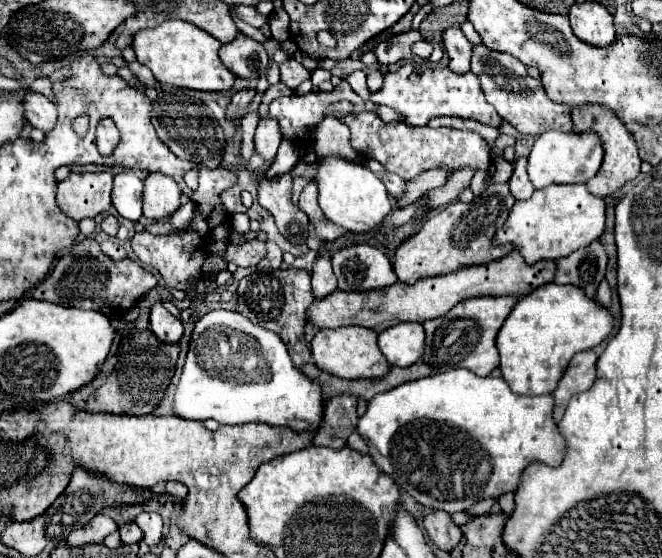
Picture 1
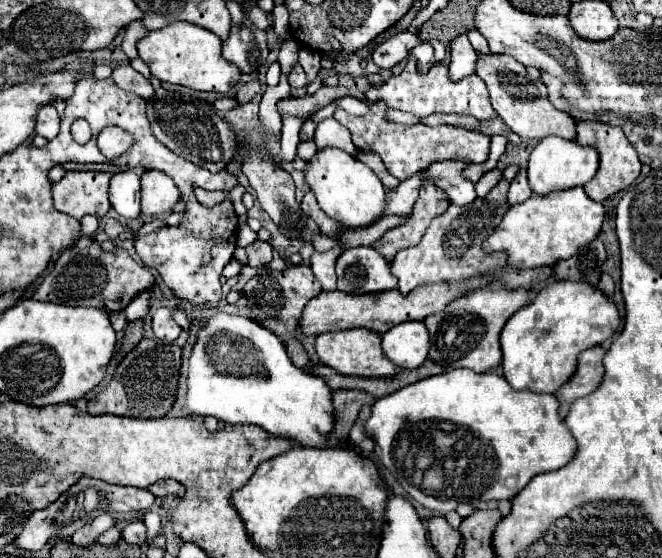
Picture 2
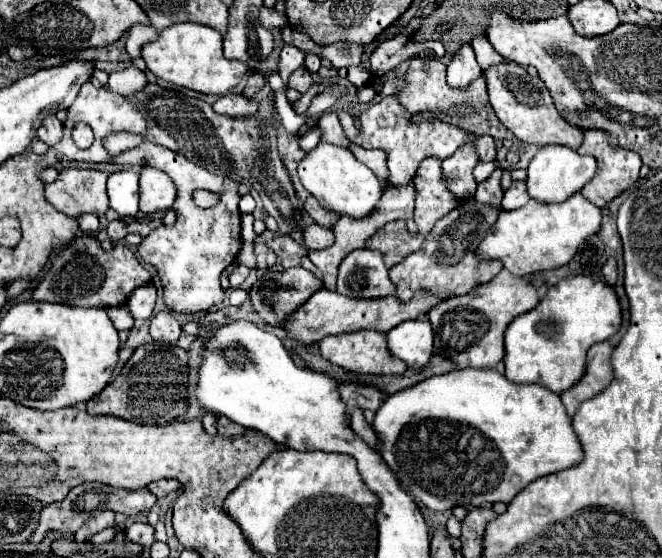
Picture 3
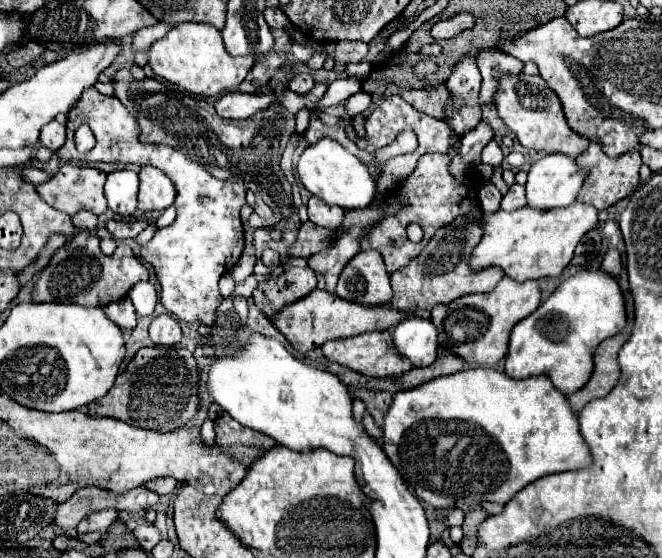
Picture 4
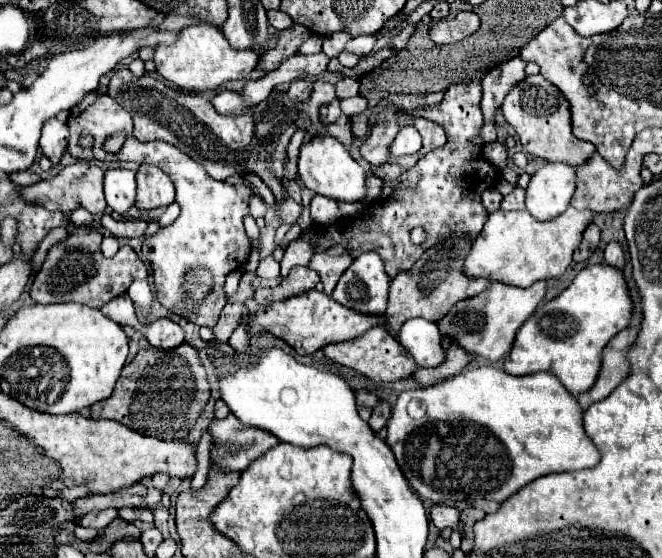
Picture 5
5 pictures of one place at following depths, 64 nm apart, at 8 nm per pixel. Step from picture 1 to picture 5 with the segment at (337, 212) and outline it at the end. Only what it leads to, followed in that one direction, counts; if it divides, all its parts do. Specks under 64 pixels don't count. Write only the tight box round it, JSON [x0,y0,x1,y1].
[298,134,366,202]

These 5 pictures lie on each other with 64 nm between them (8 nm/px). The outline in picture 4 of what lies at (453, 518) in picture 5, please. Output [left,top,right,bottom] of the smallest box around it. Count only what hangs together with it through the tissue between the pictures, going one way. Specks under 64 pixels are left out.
[442,508,464,528]

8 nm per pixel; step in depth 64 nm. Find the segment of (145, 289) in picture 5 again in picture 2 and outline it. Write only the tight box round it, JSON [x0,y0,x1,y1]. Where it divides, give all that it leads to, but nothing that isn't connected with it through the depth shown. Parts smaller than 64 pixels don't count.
[124,290,152,322]

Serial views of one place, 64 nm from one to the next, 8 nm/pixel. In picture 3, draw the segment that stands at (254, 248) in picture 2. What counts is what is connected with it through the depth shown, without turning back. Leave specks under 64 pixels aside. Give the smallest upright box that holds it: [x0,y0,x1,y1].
[254,244,276,270]

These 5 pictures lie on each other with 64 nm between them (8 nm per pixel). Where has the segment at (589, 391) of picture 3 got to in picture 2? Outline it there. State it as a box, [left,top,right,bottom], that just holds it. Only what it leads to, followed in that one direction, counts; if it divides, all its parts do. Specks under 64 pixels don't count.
[556,346,606,418]

